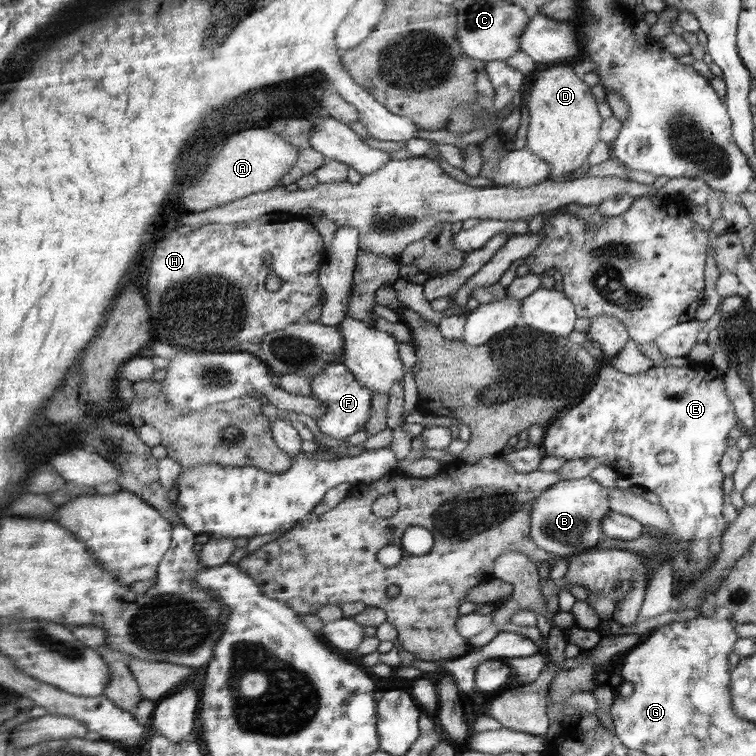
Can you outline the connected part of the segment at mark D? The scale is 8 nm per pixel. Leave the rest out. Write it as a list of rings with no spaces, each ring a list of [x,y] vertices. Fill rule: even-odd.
[[[561,63],[539,66],[524,95],[523,105],[530,115],[526,148],[538,158],[546,160],[552,169],[548,180],[555,182],[567,181],[571,172],[582,168],[592,148],[600,142],[602,117],[596,110],[596,98],[592,96],[590,86],[574,71],[572,66]]]

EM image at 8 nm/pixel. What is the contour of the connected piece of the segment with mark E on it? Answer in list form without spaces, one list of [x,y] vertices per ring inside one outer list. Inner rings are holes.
[[[691,360],[692,363],[688,367],[655,367],[649,368],[644,372],[637,375],[629,375],[619,371],[610,364],[602,365],[599,369],[598,378],[595,380],[593,387],[590,389],[589,394],[582,399],[580,404],[576,404],[569,408],[569,410],[563,411],[557,419],[555,419],[548,427],[544,428],[544,436],[540,442],[541,447],[545,452],[545,456],[560,456],[560,458],[566,458],[566,460],[579,459],[594,457],[597,458],[601,464],[610,466],[616,470],[620,476],[626,476],[629,478],[634,486],[638,485],[640,488],[644,488],[647,491],[654,492],[660,502],[658,504],[662,505],[666,512],[669,514],[669,519],[671,520],[671,526],[665,530],[664,533],[660,531],[656,532],[656,538],[660,539],[661,545],[658,549],[652,549],[647,551],[645,557],[647,558],[647,574],[648,578],[654,576],[655,572],[662,566],[665,560],[668,560],[671,569],[673,570],[674,582],[677,589],[684,588],[689,582],[699,579],[702,571],[713,561],[716,555],[712,555],[708,547],[713,542],[719,542],[721,536],[723,535],[724,528],[724,514],[722,514],[722,504],[724,504],[724,490],[722,490],[722,482],[724,482],[724,475],[721,471],[720,460],[722,455],[725,454],[726,447],[728,446],[728,432],[734,427],[736,427],[736,414],[734,414],[734,408],[726,396],[726,390],[724,390],[724,382],[722,382],[722,375],[720,371],[715,367],[706,367],[702,365],[702,362],[696,362]],[[670,450],[676,454],[676,461],[672,465],[660,465],[658,463],[659,452],[666,452]],[[670,543],[678,543],[677,548],[669,548],[667,545]]]

